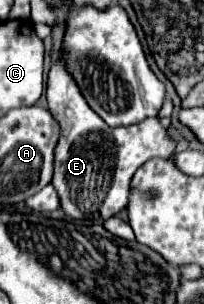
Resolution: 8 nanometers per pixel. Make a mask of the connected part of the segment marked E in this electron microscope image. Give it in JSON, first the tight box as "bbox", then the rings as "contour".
{"bbox":[47,51,175,221],"contour":[[[63,51],[61,55],[53,61],[49,69],[49,79],[47,79],[47,103],[49,111],[55,113],[55,119],[61,125],[61,137],[55,147],[55,175],[53,175],[53,187],[59,193],[61,199],[61,209],[73,217],[73,219],[95,219],[95,221],[105,221],[111,215],[117,215],[119,211],[127,209],[129,205],[129,195],[131,195],[131,179],[135,171],[149,159],[153,157],[169,157],[175,151],[175,141],[167,133],[167,129],[159,123],[157,117],[135,123],[131,127],[117,127],[111,129],[109,125],[99,119],[99,115],[83,101],[83,95],[79,93],[79,87],[75,85],[75,79],[71,73],[67,73],[67,65],[63,61]]]}

